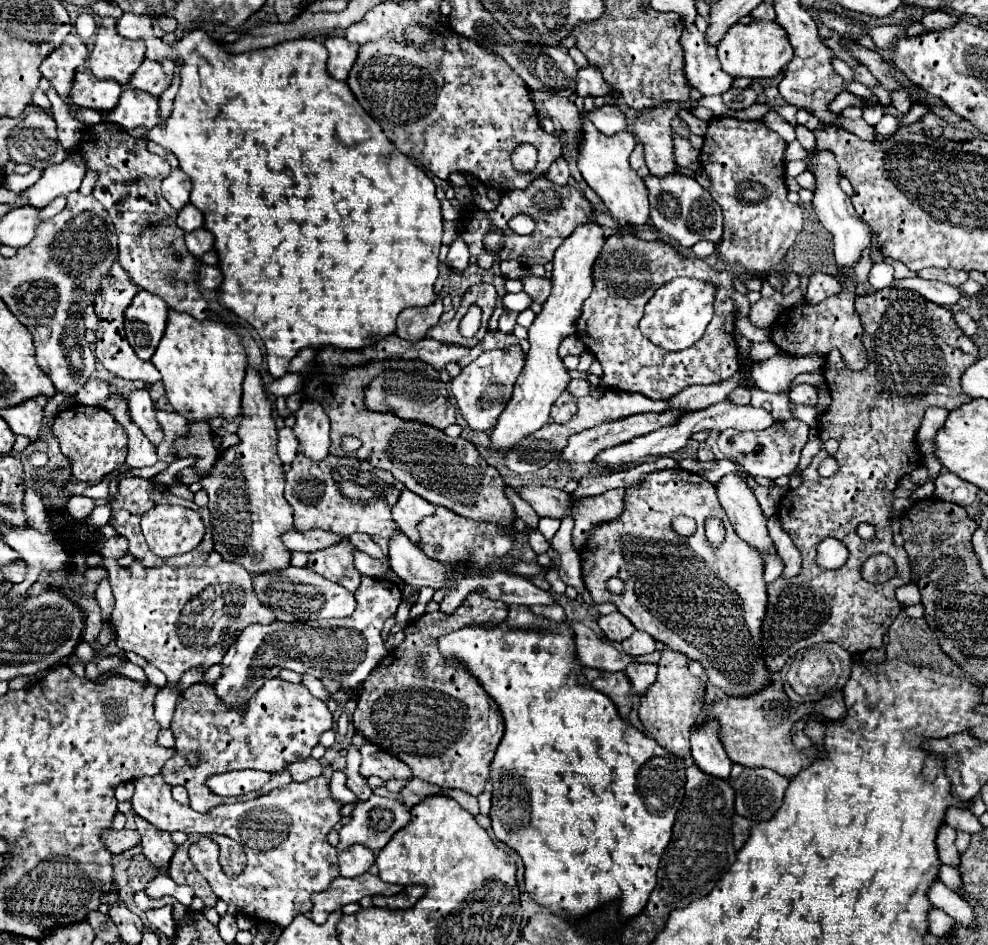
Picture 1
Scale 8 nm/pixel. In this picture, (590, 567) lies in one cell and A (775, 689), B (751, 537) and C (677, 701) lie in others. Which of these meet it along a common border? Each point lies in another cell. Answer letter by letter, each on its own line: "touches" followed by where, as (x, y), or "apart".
A: touches (753, 694)
B: touches (733, 526)
C: touches (676, 651)

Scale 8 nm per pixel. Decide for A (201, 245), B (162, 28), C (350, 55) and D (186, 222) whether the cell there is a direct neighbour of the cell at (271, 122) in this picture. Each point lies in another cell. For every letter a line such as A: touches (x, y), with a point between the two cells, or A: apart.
A: touches (212, 235)
B: touches (152, 30)
C: touches (327, 66)
D: touches (199, 211)

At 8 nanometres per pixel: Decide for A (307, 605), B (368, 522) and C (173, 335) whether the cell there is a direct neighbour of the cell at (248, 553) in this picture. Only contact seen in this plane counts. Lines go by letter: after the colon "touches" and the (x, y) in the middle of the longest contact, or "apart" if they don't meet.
A: touches (271, 570)
B: touches (288, 501)
C: touches (242, 389)

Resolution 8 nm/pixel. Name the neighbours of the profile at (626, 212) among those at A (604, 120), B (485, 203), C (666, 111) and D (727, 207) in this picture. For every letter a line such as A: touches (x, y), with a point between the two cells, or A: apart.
A: touches (601, 131)
B: apart
C: touches (634, 136)
D: apart

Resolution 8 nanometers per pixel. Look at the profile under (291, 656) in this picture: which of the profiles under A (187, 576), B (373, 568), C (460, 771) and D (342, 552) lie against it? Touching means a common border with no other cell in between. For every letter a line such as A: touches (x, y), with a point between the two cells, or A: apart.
A: touches (241, 630)
B: touches (371, 577)
C: touches (371, 672)
D: touches (359, 584)

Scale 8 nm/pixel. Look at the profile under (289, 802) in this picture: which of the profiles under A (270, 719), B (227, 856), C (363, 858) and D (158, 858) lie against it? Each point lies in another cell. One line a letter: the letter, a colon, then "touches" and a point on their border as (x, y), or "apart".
A: touches (210, 808)
B: touches (219, 850)
C: touches (337, 861)
D: touches (153, 824)

